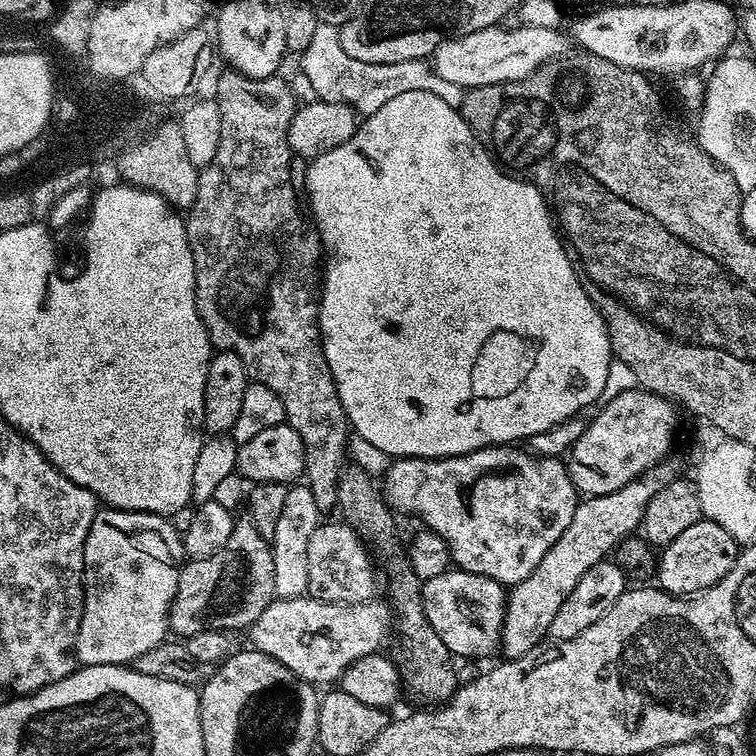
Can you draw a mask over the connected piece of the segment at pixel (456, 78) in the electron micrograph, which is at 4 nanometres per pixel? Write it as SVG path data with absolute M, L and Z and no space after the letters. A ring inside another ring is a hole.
M525 24L511 26L512 28L504 27L478 30L474 34L442 42L442 46L438 46L430 57L432 69L448 82L454 82L458 87L467 90L521 80L549 60L565 55L564 40L557 29Z

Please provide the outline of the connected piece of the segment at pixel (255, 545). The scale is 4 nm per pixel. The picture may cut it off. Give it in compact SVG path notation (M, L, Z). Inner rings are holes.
M247 518L237 519L232 525L230 538L217 552L211 552L201 560L189 559L181 567L176 593L168 611L169 629L177 637L186 638L190 634L198 634L198 630L233 630L232 628L247 629L266 610L266 606L276 596L274 590L274 558L269 541L258 534L254 522Z

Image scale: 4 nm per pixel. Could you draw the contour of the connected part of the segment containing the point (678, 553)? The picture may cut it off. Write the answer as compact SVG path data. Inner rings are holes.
M701 518L659 553L660 565L656 568L655 583L671 596L691 598L717 584L734 566L737 555L737 540L718 522Z

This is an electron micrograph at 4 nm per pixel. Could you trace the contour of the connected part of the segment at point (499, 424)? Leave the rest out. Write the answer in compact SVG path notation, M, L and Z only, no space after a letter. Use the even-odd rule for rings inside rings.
M406 90L406 94L398 94L396 98L390 98L390 102L386 102L386 106L382 106L377 112L367 113L365 120L368 121L365 124L363 121L349 140L342 142L336 148L327 149L315 157L309 163L312 165L307 165L304 174L304 187L306 189L306 200L310 205L310 216L314 221L316 233L320 235L322 245L322 287L318 293L320 342L324 345L326 362L332 371L332 377L338 390L338 398L342 402L344 413L348 416L351 431L357 436L366 438L366 442L378 446L378 450L382 450L389 458L421 456L427 460L441 460L447 456L465 456L479 448L488 448L491 444L515 445L517 442L527 441L533 436L542 434L542 430L550 430L550 426L575 417L580 414L583 408L588 408L596 399L601 399L604 396L607 370L610 369L610 362L613 359L608 327L602 318L602 314L596 309L596 303L588 297L582 286L573 257L554 223L554 217L541 192L528 181L519 179L505 171L494 159L492 153L484 147L483 142L470 130L470 126L465 122L459 111L446 106L446 102L442 102L442 98L438 98L438 94L430 94L426 90Z

